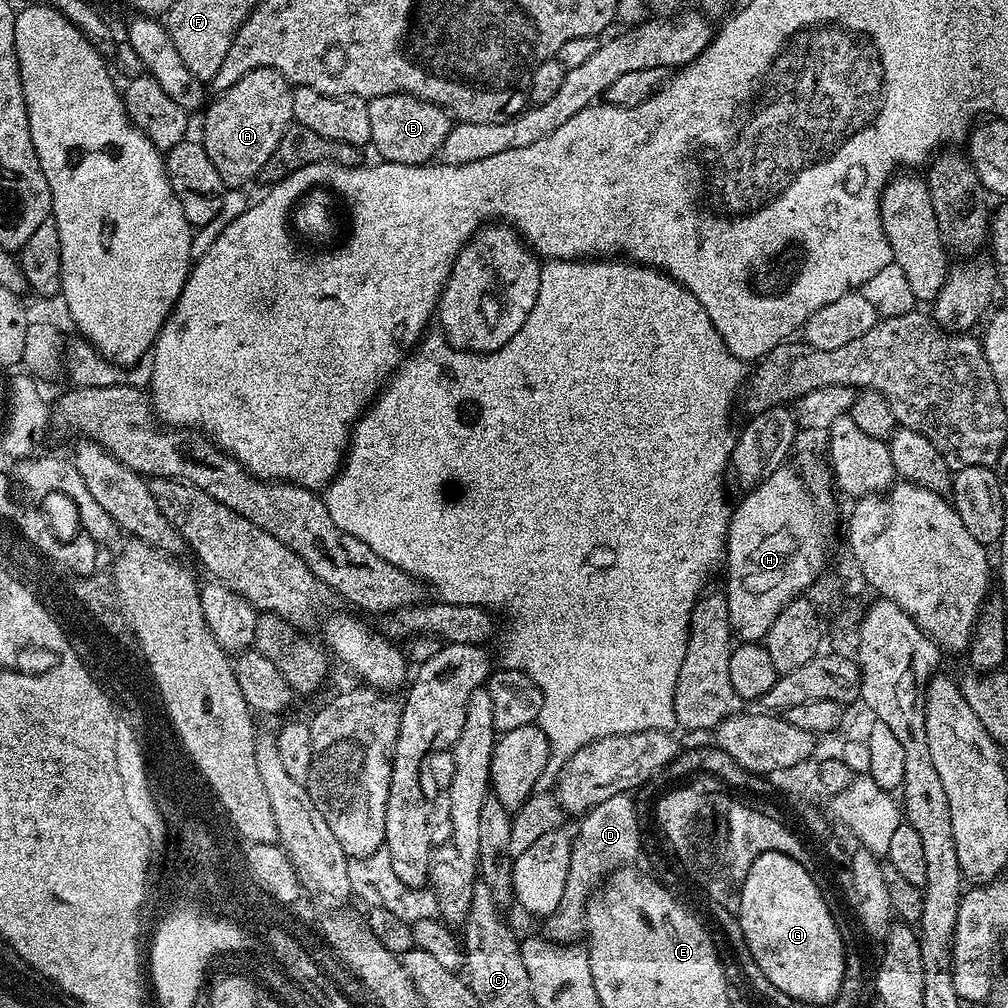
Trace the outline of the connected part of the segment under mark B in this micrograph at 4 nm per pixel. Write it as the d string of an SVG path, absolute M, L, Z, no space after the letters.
M405 92L374 96L368 100L370 110L370 141L371 147L376 147L376 152L381 161L389 164L427 164L439 153L442 142L446 142L446 134L452 128L453 121L449 113L436 104L420 100L416 96L408 96Z

